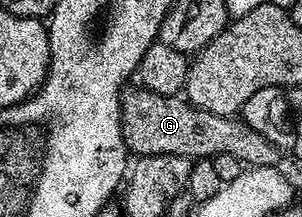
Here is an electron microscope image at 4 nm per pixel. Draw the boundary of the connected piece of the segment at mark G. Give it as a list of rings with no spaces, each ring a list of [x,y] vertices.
[[[135,87],[125,89],[121,95],[123,138],[133,155],[178,156],[191,160],[232,156],[249,167],[277,167],[281,163],[282,153],[257,131],[251,130],[243,119],[202,111],[181,95],[154,94],[146,87]]]

